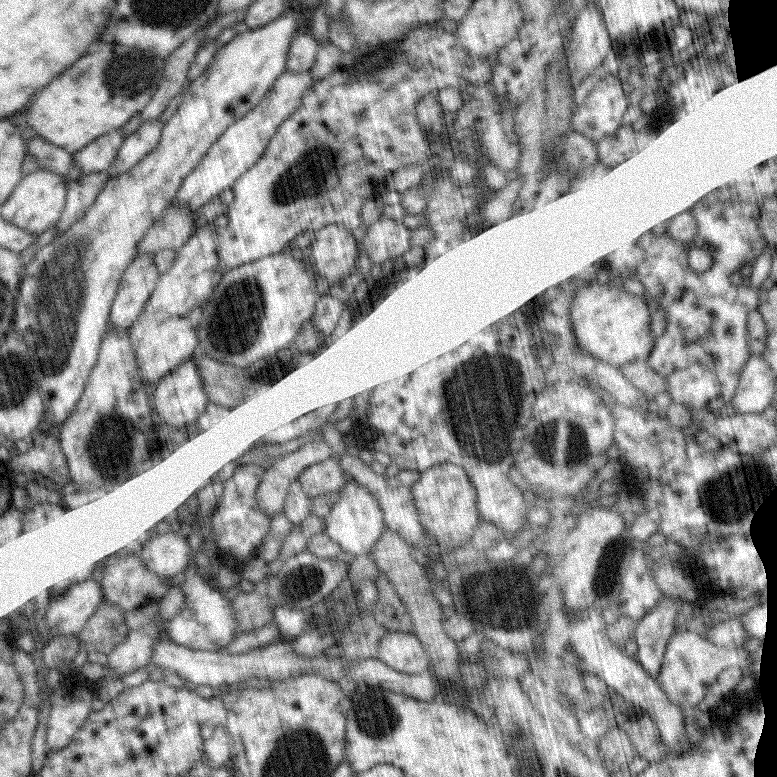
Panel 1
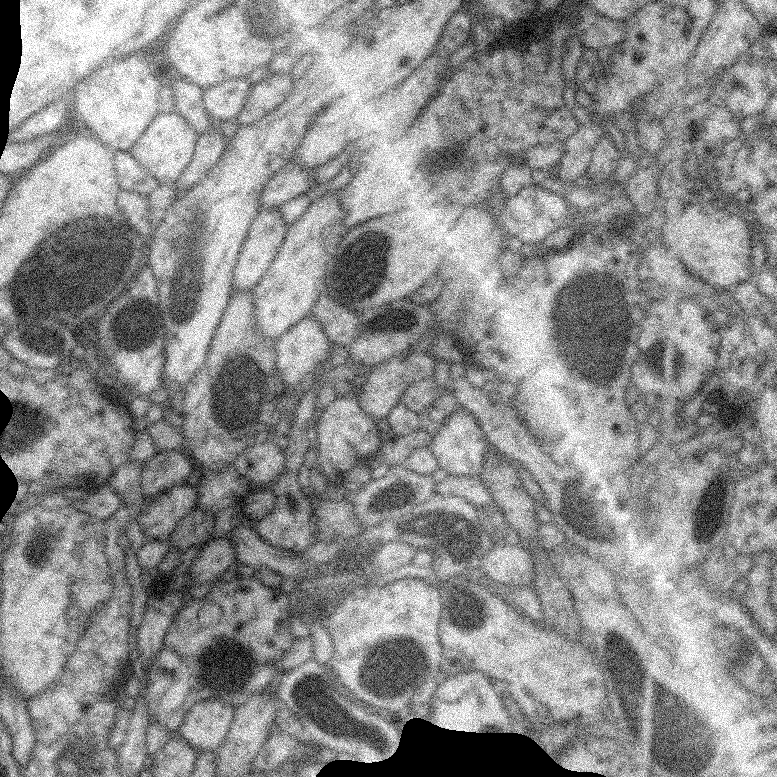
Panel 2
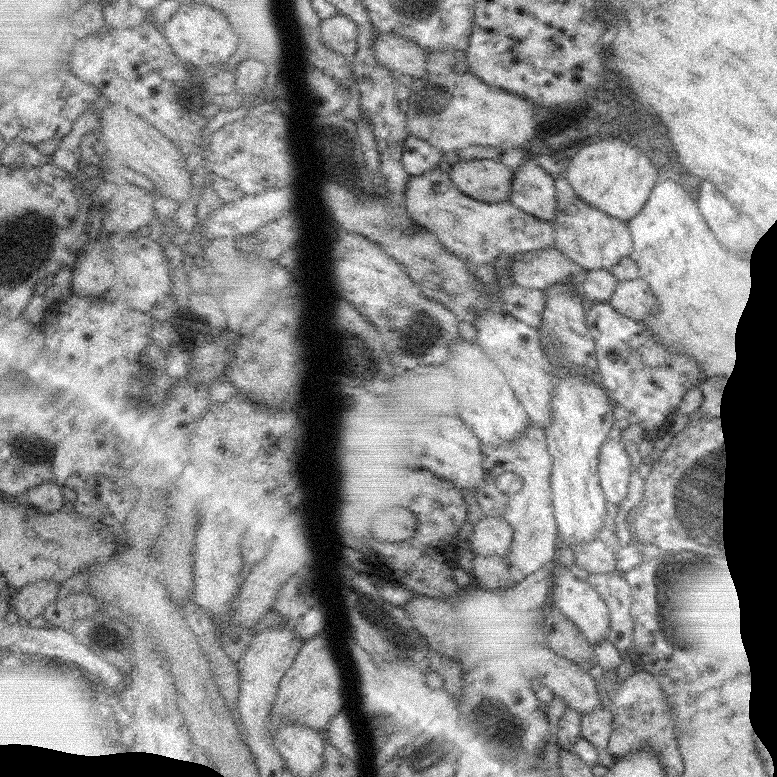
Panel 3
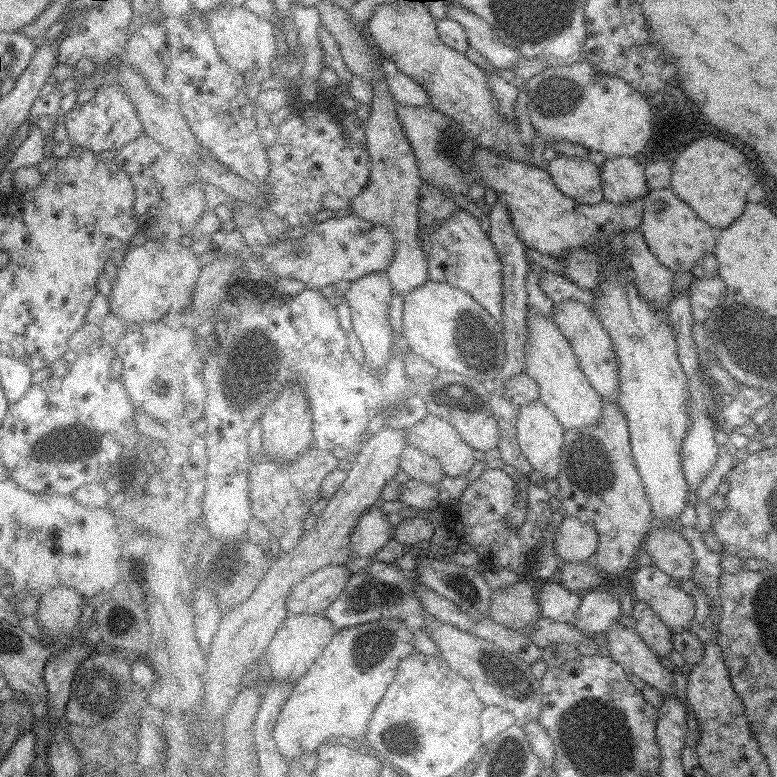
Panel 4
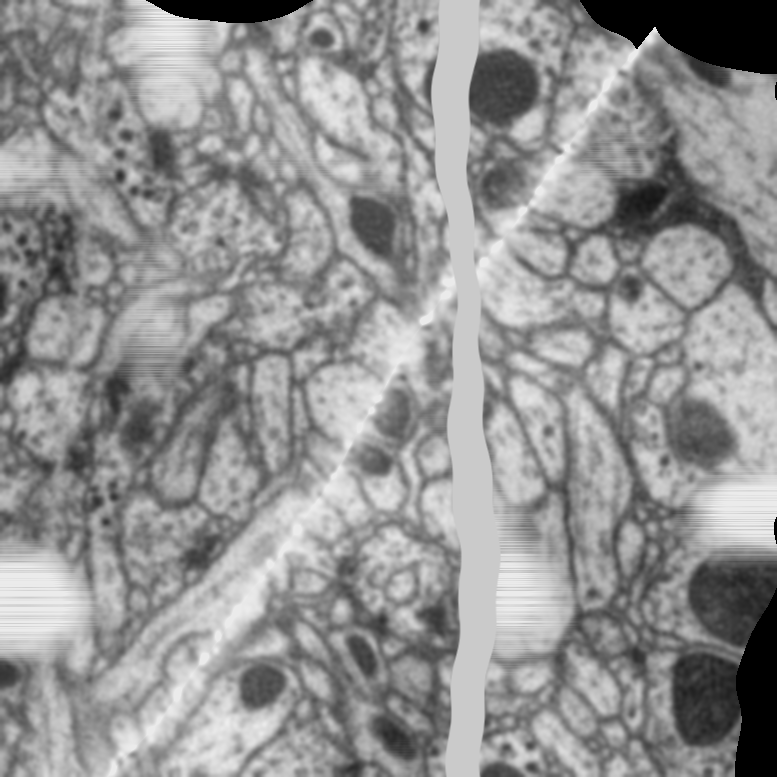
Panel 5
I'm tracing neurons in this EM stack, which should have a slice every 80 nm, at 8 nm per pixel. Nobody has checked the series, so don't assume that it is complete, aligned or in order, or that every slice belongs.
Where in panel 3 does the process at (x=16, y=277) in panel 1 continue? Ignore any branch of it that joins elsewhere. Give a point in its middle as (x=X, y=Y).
(x=635, y=298)

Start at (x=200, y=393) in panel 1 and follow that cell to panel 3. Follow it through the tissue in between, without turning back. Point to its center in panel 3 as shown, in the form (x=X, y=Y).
(x=446, y=445)

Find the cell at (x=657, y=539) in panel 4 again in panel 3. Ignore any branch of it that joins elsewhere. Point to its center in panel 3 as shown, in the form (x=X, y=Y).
(x=595, y=557)

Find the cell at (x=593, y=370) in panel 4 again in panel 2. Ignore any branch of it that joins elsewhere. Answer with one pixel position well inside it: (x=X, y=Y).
(x=265, y=233)

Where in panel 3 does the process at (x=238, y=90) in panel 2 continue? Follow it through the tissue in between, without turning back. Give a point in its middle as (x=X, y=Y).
(x=535, y=193)

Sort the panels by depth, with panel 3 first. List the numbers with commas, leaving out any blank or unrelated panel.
3, 5, 4, 2, 1

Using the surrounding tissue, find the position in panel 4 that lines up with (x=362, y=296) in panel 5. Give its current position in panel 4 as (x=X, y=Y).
(x=448, y=219)

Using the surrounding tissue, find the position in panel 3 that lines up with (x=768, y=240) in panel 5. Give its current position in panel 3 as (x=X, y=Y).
(x=697, y=145)

